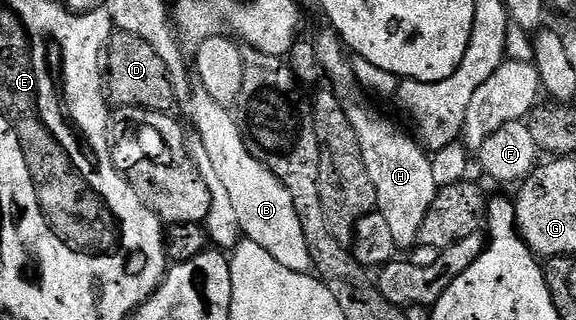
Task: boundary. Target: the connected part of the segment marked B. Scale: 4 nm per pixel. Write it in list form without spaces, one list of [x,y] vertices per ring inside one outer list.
[[[202,86],[196,87],[196,92],[193,92],[190,93],[191,116],[195,119],[197,138],[205,146],[205,154],[209,154],[209,162],[213,162],[214,179],[225,186],[229,199],[233,201],[237,222],[241,222],[244,237],[257,242],[261,250],[269,250],[269,254],[273,254],[281,266],[294,272],[310,273],[313,265],[309,246],[305,243],[305,230],[301,230],[301,218],[297,218],[297,206],[293,206],[289,190],[253,156],[232,109],[209,98]]]

